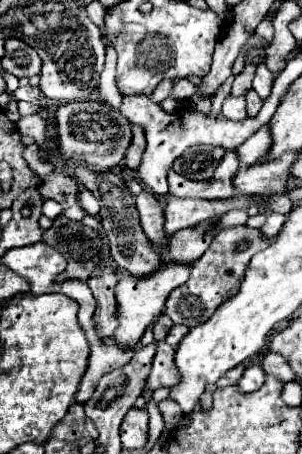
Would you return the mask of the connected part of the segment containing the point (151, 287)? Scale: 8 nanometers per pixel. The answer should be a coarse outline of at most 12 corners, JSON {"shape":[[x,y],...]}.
{"shape":[[167,261],[147,279],[117,287],[119,347],[135,347],[161,315],[189,265]]}

